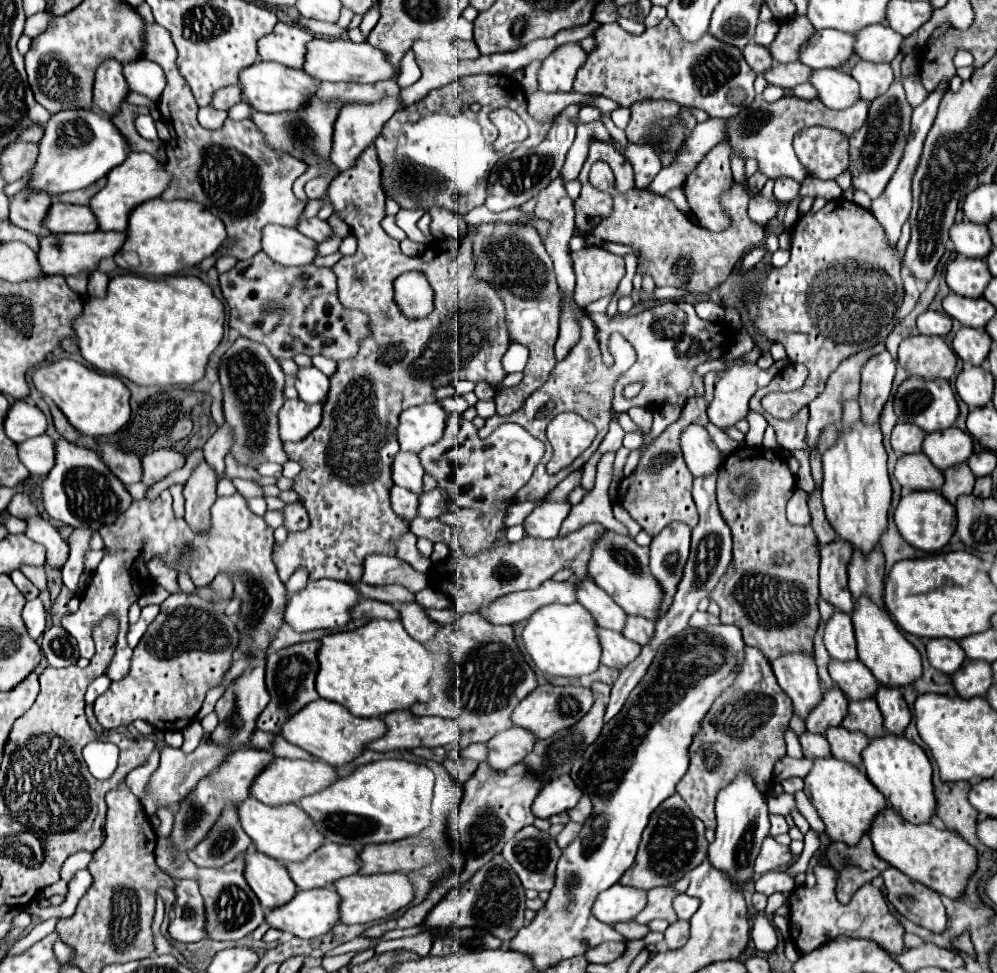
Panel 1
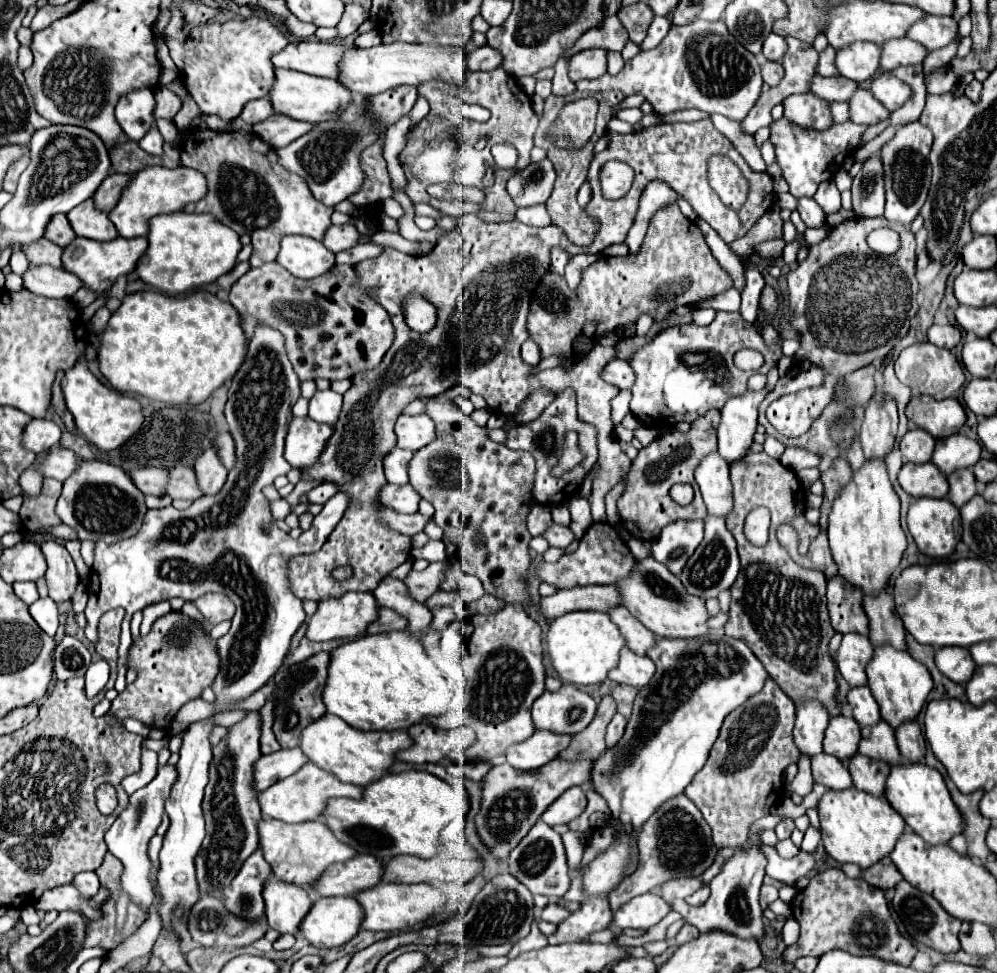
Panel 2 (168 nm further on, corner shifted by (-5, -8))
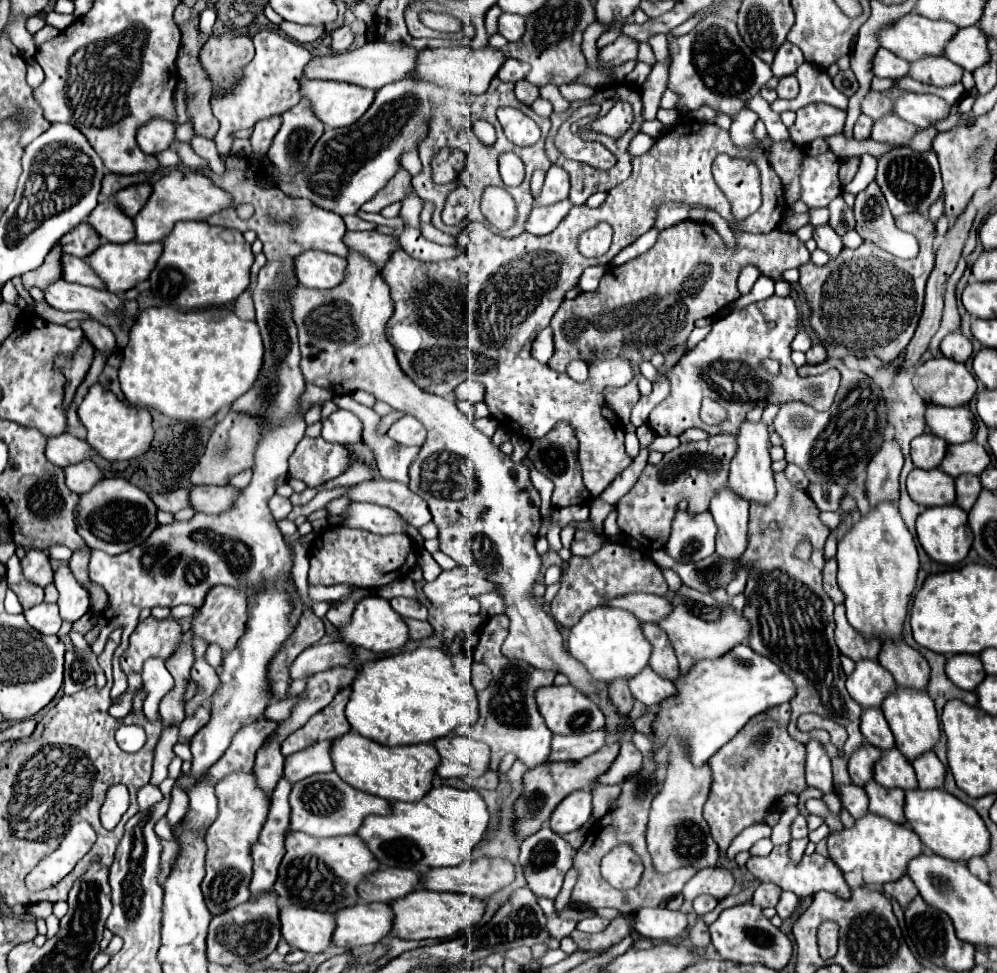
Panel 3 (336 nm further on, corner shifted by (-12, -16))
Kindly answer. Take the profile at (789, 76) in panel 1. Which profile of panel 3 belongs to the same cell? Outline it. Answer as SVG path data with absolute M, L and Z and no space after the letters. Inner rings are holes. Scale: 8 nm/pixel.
M870 90L868 96L862 102L862 112L872 116L874 120L880 120L880 116L888 116L892 114L892 98L882 94L882 92L874 92Z

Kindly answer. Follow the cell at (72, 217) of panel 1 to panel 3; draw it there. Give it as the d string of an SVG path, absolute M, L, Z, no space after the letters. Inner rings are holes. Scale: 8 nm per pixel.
M114 198L100 202L88 216L90 226L100 234L104 242L130 242L134 240L134 222L130 216L124 216L122 208Z

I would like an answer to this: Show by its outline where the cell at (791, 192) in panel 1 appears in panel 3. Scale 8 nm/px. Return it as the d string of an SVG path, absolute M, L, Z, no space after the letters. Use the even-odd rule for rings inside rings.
M828 224L816 228L816 232L814 232L814 240L818 242L818 248L824 250L824 252L830 256L830 260L834 260L834 256L840 254L842 248L844 248L842 238L840 238Z

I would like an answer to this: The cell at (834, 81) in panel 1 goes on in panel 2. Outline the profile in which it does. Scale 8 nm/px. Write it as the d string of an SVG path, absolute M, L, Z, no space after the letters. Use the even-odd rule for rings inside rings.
M857 88L857 92L849 98L849 116L855 124L877 124L889 118L889 110L873 98L873 94L865 88Z

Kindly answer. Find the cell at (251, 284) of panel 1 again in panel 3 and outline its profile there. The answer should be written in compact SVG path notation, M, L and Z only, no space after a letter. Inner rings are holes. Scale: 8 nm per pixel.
M350 252L346 278L340 286L332 290L312 290L298 284L292 290L290 304L300 336L302 352L300 368L308 382L322 388L332 388L336 394L352 394L356 390L370 392L376 400L382 400L396 410L404 410L406 414L416 416L426 426L428 436L424 446L420 448L418 460L412 462L412 468L408 472L410 476L408 488L428 502L428 508L434 516L434 524L438 528L440 550L448 554L452 560L456 560L470 574L482 576L500 586L498 594L504 598L508 606L506 614L510 618L510 634L502 644L504 656L508 656L510 660L532 664L534 668L540 670L560 672L568 676L570 684L576 690L584 692L586 696L598 694L596 684L592 684L592 676L588 676L588 672L584 672L584 666L576 658L572 658L570 652L566 650L564 638L558 632L558 624L554 622L554 618L542 606L530 600L532 584L536 582L542 566L540 556L534 550L542 516L540 516L540 494L538 490L534 490L530 482L528 468L524 464L514 466L514 462L508 456L504 456L488 436L474 428L472 420L464 416L454 402L420 390L412 382L412 378L404 376L402 368L398 366L394 348L392 344L388 344L384 334L386 322L394 314L394 302L390 298L390 288L384 282L378 266L372 264L372 260L364 260L358 252Z

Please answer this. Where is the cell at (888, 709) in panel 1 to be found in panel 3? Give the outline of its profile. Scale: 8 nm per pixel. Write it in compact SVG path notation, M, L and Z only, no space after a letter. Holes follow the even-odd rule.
M926 752L918 756L912 762L916 776L918 776L918 786L920 790L932 790L932 788L942 788L944 778L946 778L946 768L944 764L936 758L934 752Z

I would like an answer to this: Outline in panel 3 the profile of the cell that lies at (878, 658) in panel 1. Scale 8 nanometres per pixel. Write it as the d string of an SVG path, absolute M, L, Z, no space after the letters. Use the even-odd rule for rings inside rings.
M898 688L896 692L892 692L884 704L882 704L882 712L890 724L890 730L896 738L896 748L900 750L900 754L906 760L914 760L918 756L922 756L924 752L934 750L934 746L940 740L940 722L934 710L934 702L928 696L928 692L918 692L918 690L910 690L910 688Z

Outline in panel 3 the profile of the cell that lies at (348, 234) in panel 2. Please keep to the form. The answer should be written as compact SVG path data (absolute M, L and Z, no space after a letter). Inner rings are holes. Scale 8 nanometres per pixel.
M370 230L370 232L346 232L344 242L346 242L346 246L350 250L356 250L356 252L364 254L372 262L376 262L380 268L388 262L388 258L398 248L394 236L380 234L378 230Z

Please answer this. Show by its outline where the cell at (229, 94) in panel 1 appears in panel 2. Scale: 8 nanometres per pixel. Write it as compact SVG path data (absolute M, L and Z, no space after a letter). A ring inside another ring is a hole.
M265 98L265 100L251 100L249 104L245 104L245 108L243 108L239 118L243 118L245 122L251 122L251 124L257 124L257 122L265 120L271 114L273 114L271 102Z

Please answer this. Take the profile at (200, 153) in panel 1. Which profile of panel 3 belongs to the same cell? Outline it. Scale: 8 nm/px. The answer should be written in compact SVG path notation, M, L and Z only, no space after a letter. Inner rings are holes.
M250 166L244 172L226 170L224 176L216 176L210 170L206 170L204 174L210 176L210 180L216 186L224 188L226 192L230 192L234 196L234 206L232 208L210 216L206 222L208 224L218 224L218 226L224 226L224 228L236 228L240 232L254 230L258 234L260 242L264 244L264 254L266 254L268 260L280 260L280 256L298 256L306 250L322 250L322 252L336 254L336 256L342 256L342 258L348 256L348 246L342 240L344 234L346 234L346 226L344 226L344 220L338 214L328 212L324 208L318 208L306 198L288 198L280 188L260 186L254 166ZM244 202L248 202L256 208L256 212L250 220L240 220L236 216L236 206L240 206Z

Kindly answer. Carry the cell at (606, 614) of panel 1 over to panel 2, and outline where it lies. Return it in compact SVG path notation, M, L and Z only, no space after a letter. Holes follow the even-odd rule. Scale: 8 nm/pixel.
M623 606L611 608L607 614L609 614L609 618L617 624L617 628L621 630L621 634L625 636L627 646L629 646L635 654L645 656L647 648L651 648L651 646L655 644L655 634L653 634L651 630L647 630L639 620L635 620Z

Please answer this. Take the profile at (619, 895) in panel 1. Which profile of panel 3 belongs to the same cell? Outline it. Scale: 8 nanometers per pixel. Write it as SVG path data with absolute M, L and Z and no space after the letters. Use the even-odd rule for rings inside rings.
M664 906L642 908L636 912L636 932L650 940L672 940L680 936L688 926L684 912Z

